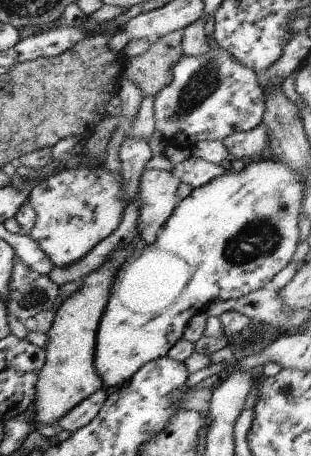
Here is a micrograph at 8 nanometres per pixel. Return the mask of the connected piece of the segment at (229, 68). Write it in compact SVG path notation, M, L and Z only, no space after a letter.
M217 45L215 49L209 49L207 53L201 56L185 56L177 61L177 64L172 68L173 80L167 85L157 96L154 97L154 130L159 131L163 135L166 143L171 143L175 147L193 149L197 143L201 141L216 141L225 140L229 135L236 132L247 132L257 127L262 123L262 118L266 111L266 102L264 92L258 83L258 73L253 72L251 69L245 68L241 63L238 63L228 52L225 52Z

